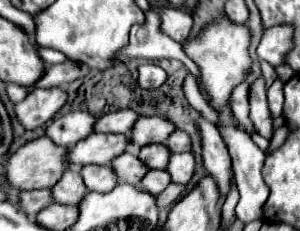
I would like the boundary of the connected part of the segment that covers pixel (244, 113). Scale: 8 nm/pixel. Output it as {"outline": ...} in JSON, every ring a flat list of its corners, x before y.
{"outline":[[248,81,236,85,236,89,232,91,232,97,228,99,228,107,232,107,234,117,236,117,248,131,252,131,254,127,252,127,252,123,250,123,250,119,248,119,248,87,250,87]]}

